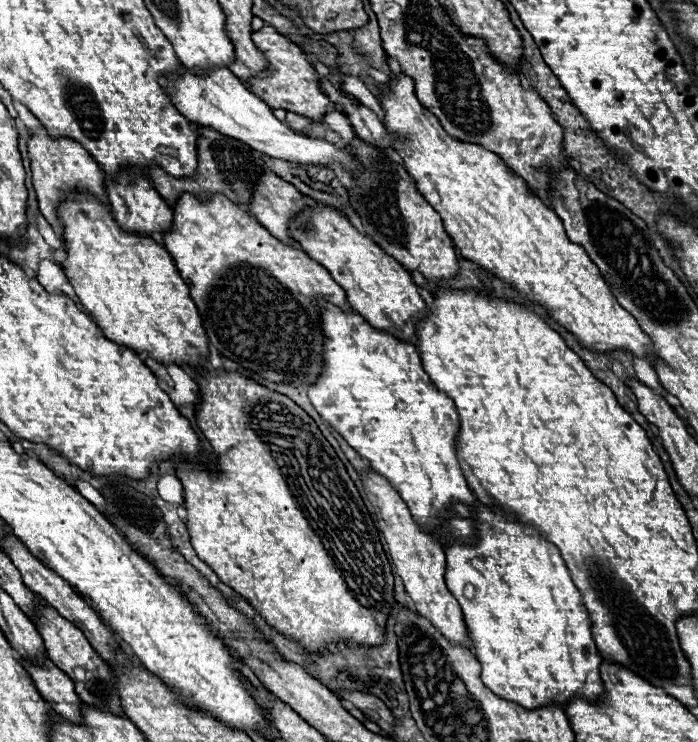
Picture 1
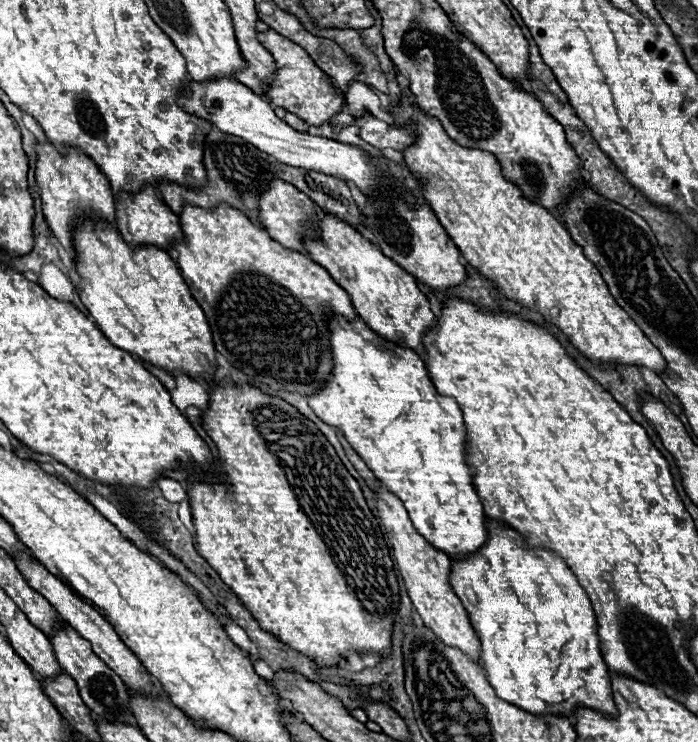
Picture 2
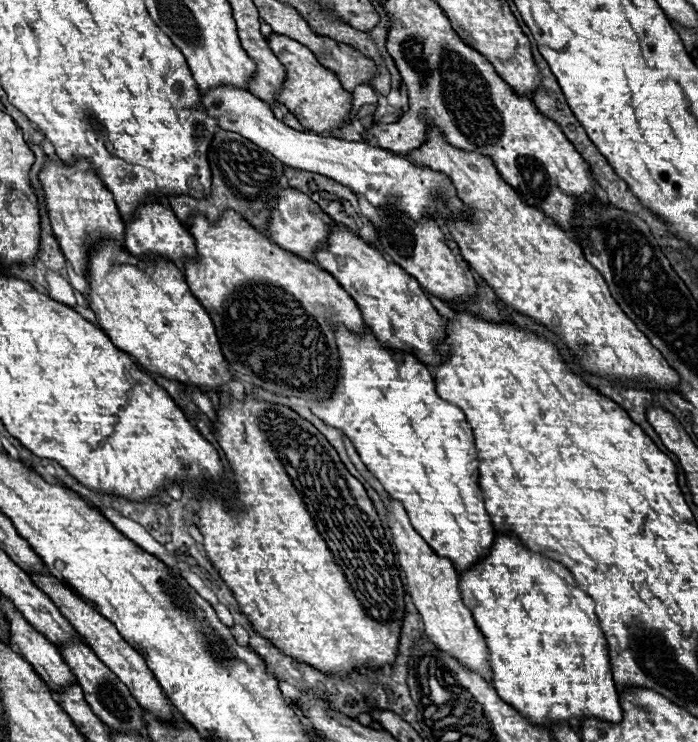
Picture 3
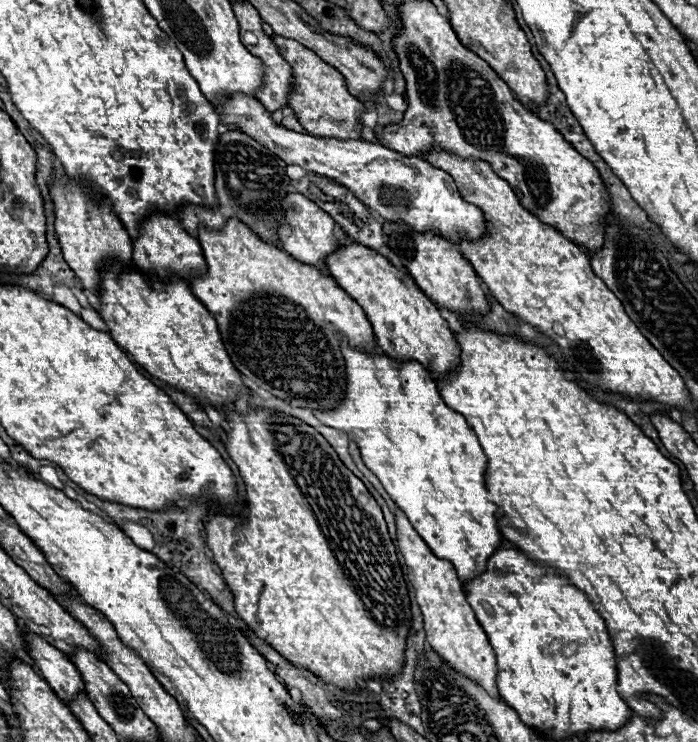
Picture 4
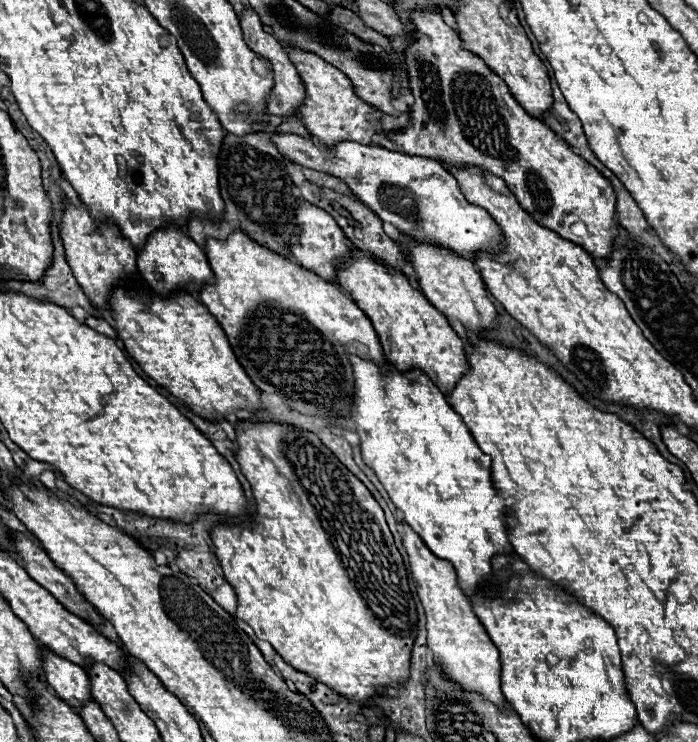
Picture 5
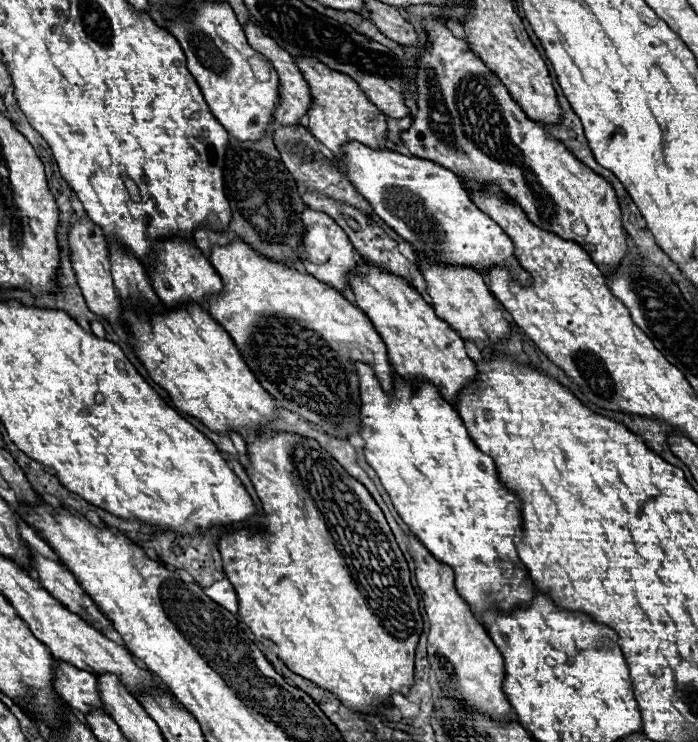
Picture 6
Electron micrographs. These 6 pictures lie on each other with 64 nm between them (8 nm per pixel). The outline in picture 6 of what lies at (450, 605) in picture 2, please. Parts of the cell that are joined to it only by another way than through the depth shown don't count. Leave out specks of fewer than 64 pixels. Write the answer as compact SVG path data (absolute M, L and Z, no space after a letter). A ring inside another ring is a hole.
M408 532L408 544L416 564L416 582L430 620L428 654L438 684L450 698L462 700L464 704L470 706L478 706L478 710L484 710L484 714L490 714L494 718L510 720L512 706L506 700L506 694L502 692L504 682L502 654L486 634L486 628L474 618L470 606L458 594L454 586L454 570L444 562L438 562L432 554L428 554L428 550L420 544L420 540L412 532Z

